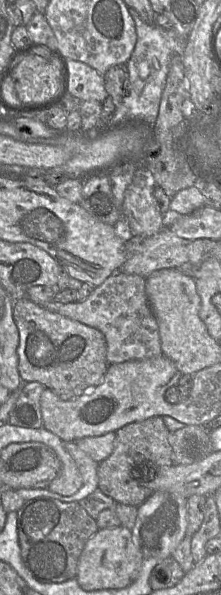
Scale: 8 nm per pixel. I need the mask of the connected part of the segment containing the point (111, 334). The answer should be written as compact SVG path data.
M117 271L82 302L63 304L51 301L42 304L47 310L96 328L106 340L106 360L109 364L143 360L163 355L157 320L149 306L145 280L139 275Z

